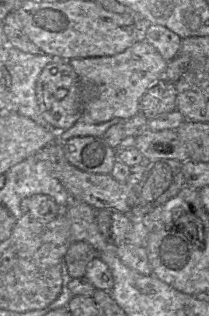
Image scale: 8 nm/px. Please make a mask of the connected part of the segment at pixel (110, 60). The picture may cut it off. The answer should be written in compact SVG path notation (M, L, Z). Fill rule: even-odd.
M145 40L113 56L76 58L69 62L80 82L82 117L92 124L113 118L126 121L140 113L141 98L152 84L163 78L169 63Z

